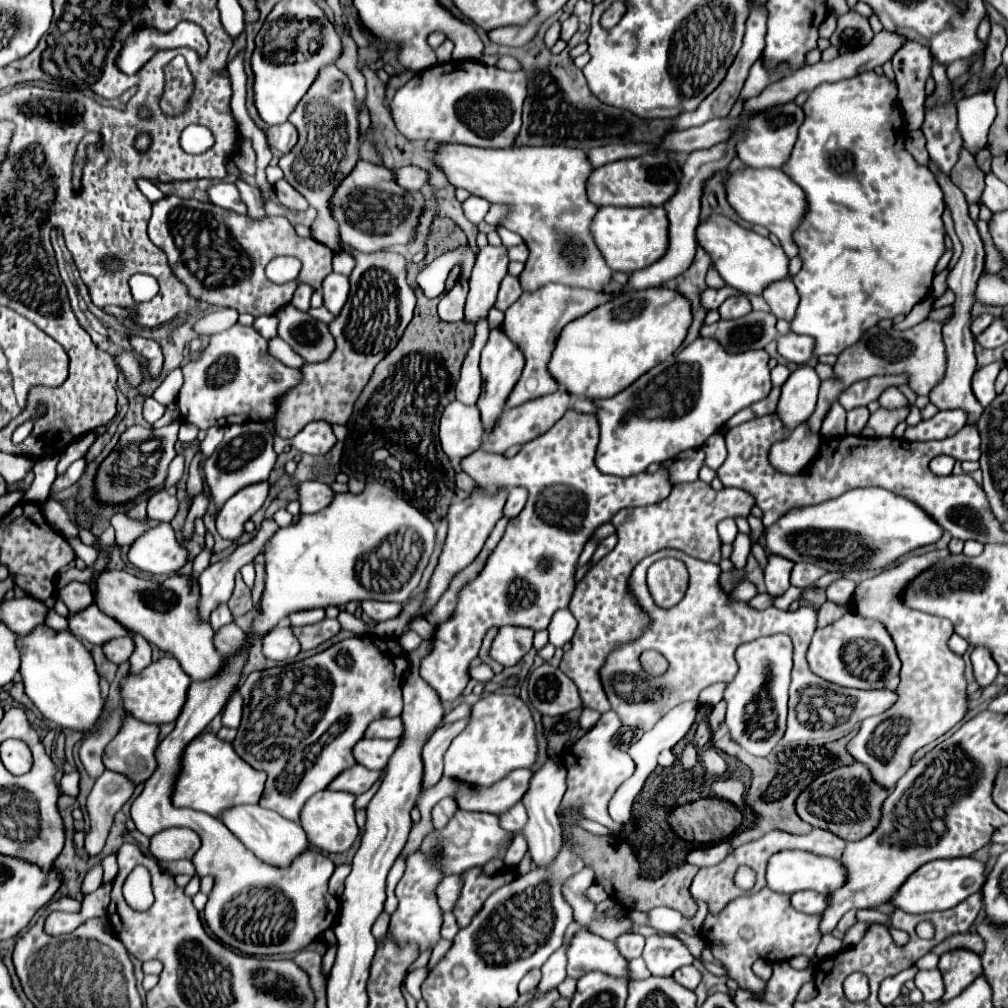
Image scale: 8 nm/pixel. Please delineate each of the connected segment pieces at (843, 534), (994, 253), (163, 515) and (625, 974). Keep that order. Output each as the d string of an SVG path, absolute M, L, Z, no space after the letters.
M869 487L869 489L855 489L847 491L845 495L813 505L813 507L801 507L793 509L787 515L783 515L775 525L765 529L767 537L767 549L773 555L787 557L795 563L805 561L805 563L815 563L823 567L825 571L835 571L835 573L851 573L851 571L881 571L887 565L895 563L899 557L907 555L909 551L931 545L943 537L943 529L939 523L935 523L933 517L929 517L917 503L911 499L905 499L901 495L893 495L891 491L879 489L879 487Z
M977 221L977 229L979 229L979 235L981 235L981 241L985 245L985 273L989 275L997 275L1003 271L1003 259L999 255L999 251L995 249L993 241L991 241L991 235L987 231L987 223L985 221Z
M159 491L149 499L147 505L147 515L149 519L157 521L171 521L179 511L179 501L177 497L171 497L167 491Z
M579 929L575 933L567 951L567 959L567 975L575 981L585 975L585 971L601 971L629 981L629 963L619 953L615 943L609 943L607 939L601 939L587 929Z

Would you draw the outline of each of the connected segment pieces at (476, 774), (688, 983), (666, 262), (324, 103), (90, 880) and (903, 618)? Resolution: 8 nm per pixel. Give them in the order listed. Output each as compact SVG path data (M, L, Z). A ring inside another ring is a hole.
M491 693L473 705L465 731L461 731L445 751L445 775L465 783L477 783L479 787L491 787L497 779L505 779L509 771L531 769L535 761L537 737L529 707L517 695Z
M687 965L687 967L677 969L677 971L673 973L673 979L675 979L679 985L683 985L683 987L687 987L687 989L693 991L693 989L701 983L701 971L699 971L695 965Z
M719 143L717 147L709 147L705 151L693 151L689 153L687 161L683 163L683 179L679 183L677 193L673 195L673 199L669 199L663 207L667 209L667 217L669 217L669 249L665 253L663 259L659 259L657 263L635 271L629 277L629 287L631 289L647 289L647 287L657 287L677 275L681 275L681 271L685 271L695 255L695 247L697 247L697 239L695 239L695 231L699 225L699 213L701 213L701 197L703 197L703 187L705 181L709 181L709 177L713 177L719 171L727 171L729 163L737 157L737 153L733 151L733 143Z
M335 65L323 67L317 81L311 85L307 95L299 101L297 109L291 113L289 121L299 131L299 141L287 155L281 157L279 167L285 173L285 179L309 201L309 205L317 211L317 217L311 225L311 233L317 241L325 243L333 251L339 251L339 231L337 221L333 219L331 201L337 183L353 171L359 157L361 133L359 119L355 109L355 93L345 73L341 73Z
M95 865L89 873L87 873L87 877L85 877L85 881L83 881L83 893L93 893L95 889L99 889L99 885L101 885L101 879L103 879L103 871L101 871L101 865Z
M941 549L921 557L902 558L894 566L858 584L855 599L851 603L853 613L877 619L885 625L903 663L901 683L897 687L897 703L889 711L865 719L859 733L849 741L847 747L857 761L871 769L873 779L887 789L893 789L897 781L907 773L911 757L917 749L945 735L967 713L965 661L947 645L949 637L953 635L953 623L949 623L949 619L905 607L903 601L909 583L927 571L933 563L939 563L949 555L949 549Z

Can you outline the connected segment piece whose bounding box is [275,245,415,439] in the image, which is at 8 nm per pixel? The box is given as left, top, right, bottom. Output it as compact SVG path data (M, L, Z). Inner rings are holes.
M347 245L345 249L353 255L357 265L355 273L351 273L349 299L329 325L337 347L327 361L313 365L305 363L301 367L303 381L281 399L275 425L277 435L283 439L293 439L307 423L317 419L347 425L353 405L367 385L375 365L397 345L413 317L415 293L407 283L409 261L399 253L361 253Z

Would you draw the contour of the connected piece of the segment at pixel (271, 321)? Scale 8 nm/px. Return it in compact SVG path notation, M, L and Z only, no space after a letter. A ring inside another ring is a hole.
M263 315L263 317L257 317L253 327L265 335L265 339L275 339L277 337L277 327L279 327L279 319L275 315Z

